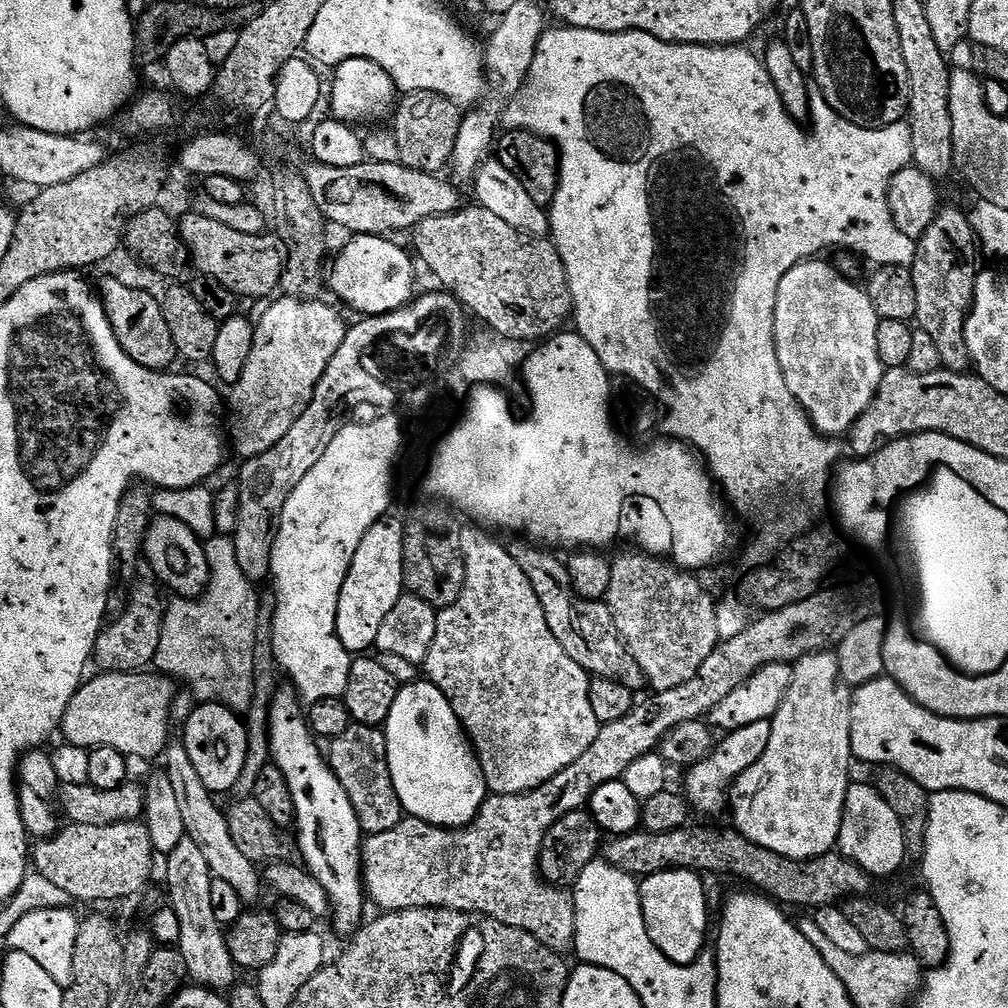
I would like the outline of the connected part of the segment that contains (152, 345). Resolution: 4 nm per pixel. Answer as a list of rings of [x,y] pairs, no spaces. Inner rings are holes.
[[[104,280],[98,284],[98,295],[104,304],[110,326],[114,330],[114,338],[138,362],[138,366],[146,366],[151,372],[163,372],[171,369],[172,363],[178,360],[178,353],[174,346],[174,338],[170,338],[170,326],[166,326],[164,305],[148,292],[140,288],[131,288],[120,280]]]

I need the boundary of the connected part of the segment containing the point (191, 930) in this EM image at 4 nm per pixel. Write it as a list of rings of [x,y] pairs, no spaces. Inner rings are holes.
[[[185,838],[178,842],[174,846],[174,850],[166,856],[166,862],[168,862],[168,892],[172,895],[170,907],[174,914],[178,916],[178,925],[181,927],[178,949],[186,960],[188,980],[195,982],[201,988],[231,989],[237,983],[238,969],[228,949],[228,938],[225,929],[218,922],[218,918],[214,918],[214,909],[210,906],[210,886],[214,877],[210,866],[206,866],[206,858],[202,855],[202,850],[198,850],[198,846],[193,840]]]

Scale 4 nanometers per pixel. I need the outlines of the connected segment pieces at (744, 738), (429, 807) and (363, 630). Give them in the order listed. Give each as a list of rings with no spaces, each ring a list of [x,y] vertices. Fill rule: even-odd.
[[[771,720],[750,722],[750,726],[742,726],[727,733],[723,737],[724,741],[721,744],[719,741],[704,760],[689,767],[686,772],[688,777],[684,780],[685,789],[683,788],[689,805],[700,812],[720,812],[723,808],[725,811],[730,800],[728,791],[733,783],[743,772],[750,770],[750,766],[754,766],[762,754],[766,754],[766,746],[770,746],[771,729]]]
[[[427,678],[403,685],[396,693],[394,706],[390,706],[390,714],[382,725],[382,731],[386,738],[390,778],[405,813],[413,820],[421,820],[439,828],[466,827],[476,817],[490,793],[476,750],[465,736],[464,727],[458,722],[446,694],[442,694],[442,690],[438,690],[438,686],[434,686]]]
[[[385,518],[379,520],[370,530],[366,530],[366,538],[358,545],[354,554],[354,562],[346,574],[346,582],[342,582],[342,594],[338,594],[338,614],[336,615],[336,633],[342,646],[350,654],[364,654],[376,648],[378,630],[382,622],[386,622],[386,614],[394,610],[394,606],[405,595],[404,586],[404,526],[398,519]]]

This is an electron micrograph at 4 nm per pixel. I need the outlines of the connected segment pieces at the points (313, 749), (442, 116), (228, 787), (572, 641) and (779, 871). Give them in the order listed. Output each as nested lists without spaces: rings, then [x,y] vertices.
[[[277,691],[268,710],[270,760],[278,770],[282,770],[286,786],[290,788],[290,798],[294,800],[294,844],[295,847],[296,844],[300,847],[299,859],[328,895],[331,919],[336,919],[337,930],[344,938],[348,938],[361,927],[365,919],[366,893],[362,875],[362,833],[358,814],[354,814],[354,808],[350,806],[342,784],[328,767],[325,753],[319,748],[321,745],[314,742],[301,701],[295,691],[287,691]]]
[[[410,92],[401,95],[391,117],[392,124],[390,123],[390,130],[398,142],[399,163],[405,164],[410,170],[443,173],[452,163],[452,142],[456,138],[456,129],[461,119],[461,105],[442,94]]]
[[[204,702],[188,716],[184,724],[182,742],[186,746],[186,754],[190,754],[190,762],[194,762],[194,770],[198,770],[198,778],[213,794],[231,793],[234,782],[238,782],[238,774],[242,774],[242,766],[246,762],[246,746],[248,730],[245,721],[225,704]]]
[[[532,542],[507,545],[508,553],[522,566],[522,574],[530,578],[530,586],[534,586],[534,594],[538,594],[538,602],[542,602],[542,614],[546,614],[546,626],[550,626],[550,634],[558,638],[562,650],[582,666],[589,677],[606,678],[610,682],[618,682],[633,690],[645,687],[646,681],[638,662],[628,653],[628,646],[620,639],[614,626],[614,618],[610,614],[604,600],[583,600],[574,594],[570,586],[570,574],[567,563],[555,556],[555,551]]]
[[[732,826],[692,827],[670,830],[666,834],[637,830],[625,836],[611,837],[603,845],[602,858],[610,867],[637,878],[658,874],[671,868],[685,868],[701,874],[725,872],[728,876],[737,876],[738,879],[745,880],[749,889],[789,909],[826,908],[839,905],[853,896],[868,896],[871,893],[873,877],[862,871],[853,860],[841,856],[839,851],[833,850],[809,860],[795,860],[782,854],[774,854],[774,850],[766,850],[766,846],[750,842],[750,838],[746,838]]]

